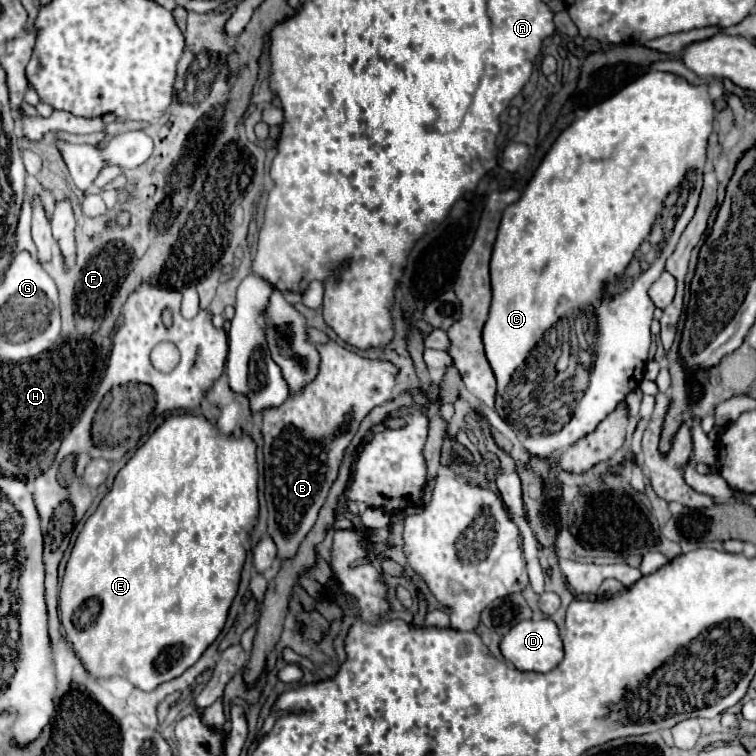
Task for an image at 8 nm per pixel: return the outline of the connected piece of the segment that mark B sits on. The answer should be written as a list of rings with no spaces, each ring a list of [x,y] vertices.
[[[328,339],[328,343],[324,345],[316,345],[318,353],[320,353],[320,371],[318,375],[314,377],[314,381],[310,381],[308,385],[304,385],[304,389],[300,389],[300,393],[292,393],[284,405],[276,407],[276,409],[268,409],[264,411],[264,417],[262,417],[262,439],[264,439],[264,479],[266,479],[266,503],[268,503],[268,535],[274,539],[276,547],[278,547],[278,557],[280,559],[288,559],[288,557],[294,557],[302,539],[306,537],[306,533],[312,529],[312,525],[316,523],[316,517],[318,517],[318,511],[320,507],[324,505],[326,501],[326,495],[334,483],[334,479],[338,477],[338,467],[342,463],[342,457],[344,457],[344,451],[346,447],[350,445],[352,437],[356,435],[358,431],[358,425],[360,421],[376,407],[376,405],[382,405],[386,403],[390,397],[392,397],[392,389],[396,385],[396,375],[398,375],[398,367],[390,361],[382,361],[382,359],[366,359],[366,357],[360,357],[358,353],[354,351],[348,351],[344,349],[342,345],[338,345],[334,339]]]

